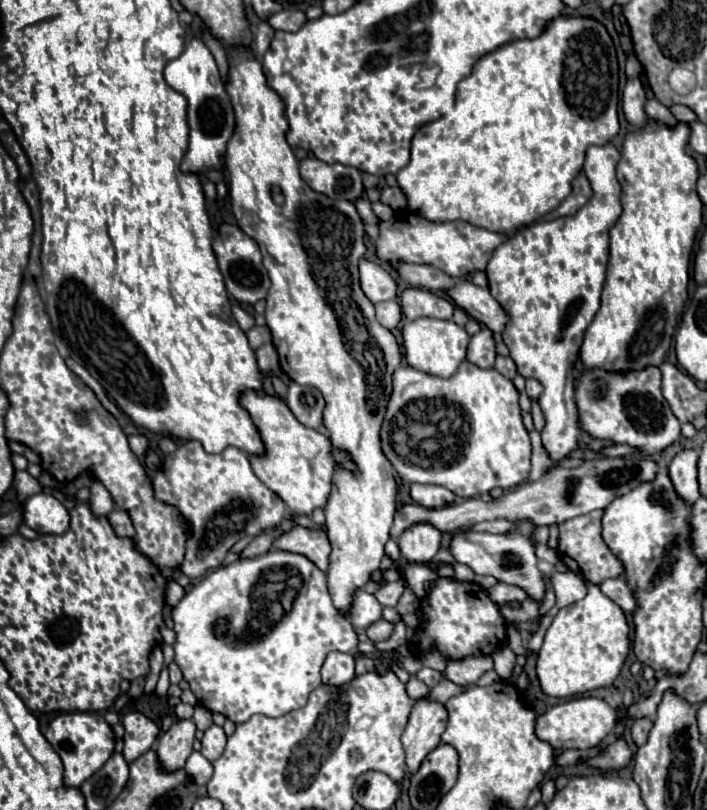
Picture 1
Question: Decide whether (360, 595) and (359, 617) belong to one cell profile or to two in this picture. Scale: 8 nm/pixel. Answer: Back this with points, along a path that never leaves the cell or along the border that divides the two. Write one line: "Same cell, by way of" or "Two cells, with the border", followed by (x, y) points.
Same cell, by way of (358, 606)

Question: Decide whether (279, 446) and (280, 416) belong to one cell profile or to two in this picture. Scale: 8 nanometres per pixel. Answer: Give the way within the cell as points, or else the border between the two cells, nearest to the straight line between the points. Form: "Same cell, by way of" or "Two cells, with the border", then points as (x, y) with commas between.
Same cell, by way of (277, 448), (266, 429)

